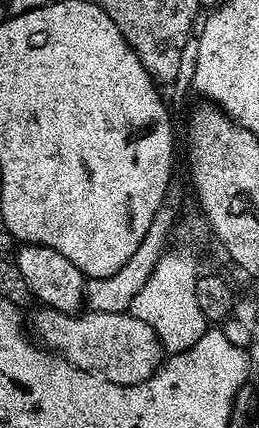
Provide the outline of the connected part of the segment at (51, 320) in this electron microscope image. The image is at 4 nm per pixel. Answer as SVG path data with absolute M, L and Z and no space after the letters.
M40 306L39 312L29 319L29 327L35 330L34 338L46 350L68 359L77 369L92 371L110 383L137 385L143 383L164 362L165 352L157 333L145 321L130 313L101 313L84 310L82 313L55 311Z

